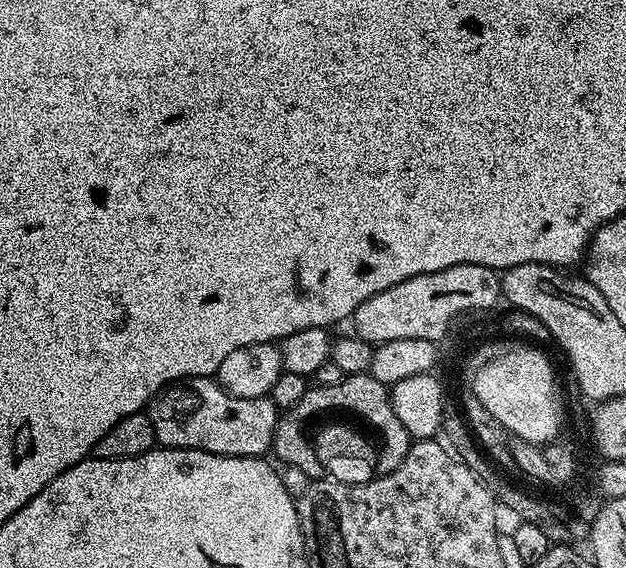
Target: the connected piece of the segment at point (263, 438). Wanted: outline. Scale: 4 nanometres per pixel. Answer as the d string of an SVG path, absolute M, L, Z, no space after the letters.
M209 377L187 378L167 386L150 403L148 417L154 437L163 447L175 446L237 458L256 458L273 447L280 411L268 396L238 399L222 389L213 377Z

